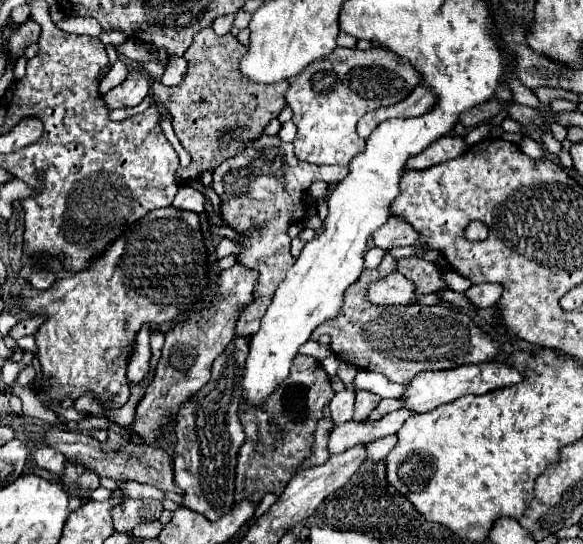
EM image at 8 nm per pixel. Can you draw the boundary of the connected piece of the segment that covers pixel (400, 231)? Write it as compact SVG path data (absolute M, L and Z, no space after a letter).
M390 217L388 223L372 235L372 239L380 249L386 251L404 245L420 245L422 253L428 253L428 245L420 241L420 233L416 233L406 221L400 221L400 217Z

